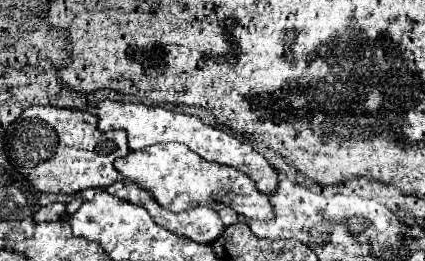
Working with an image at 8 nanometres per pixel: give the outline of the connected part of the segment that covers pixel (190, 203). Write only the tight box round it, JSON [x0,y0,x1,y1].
[115,142,273,220]

